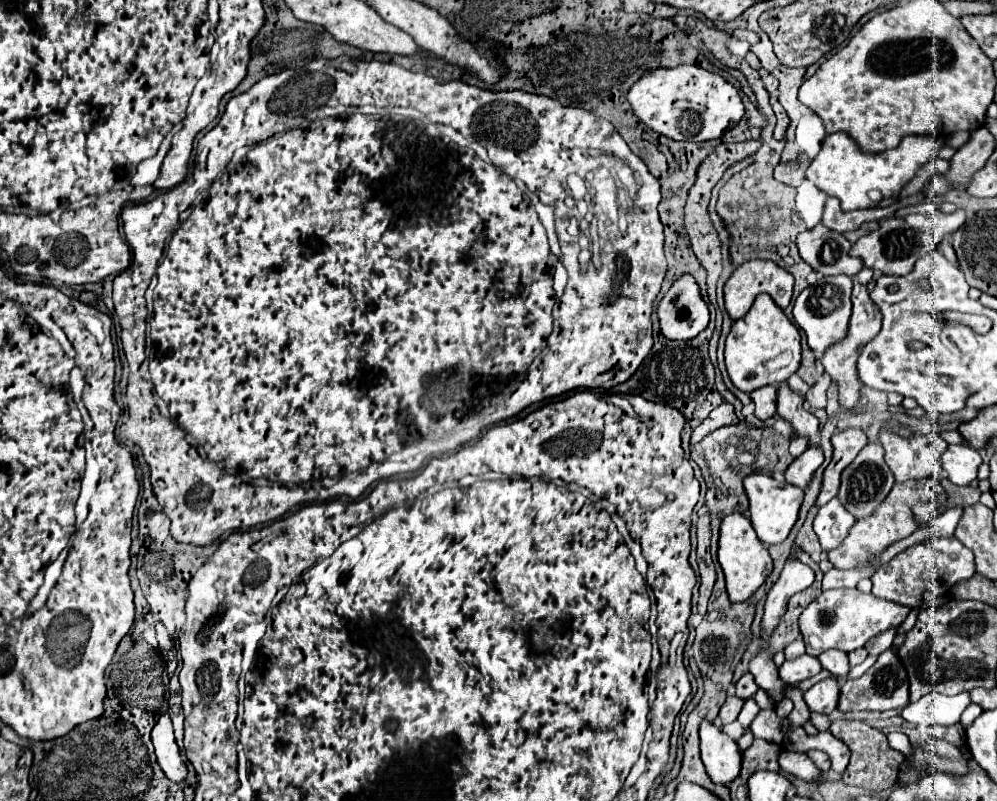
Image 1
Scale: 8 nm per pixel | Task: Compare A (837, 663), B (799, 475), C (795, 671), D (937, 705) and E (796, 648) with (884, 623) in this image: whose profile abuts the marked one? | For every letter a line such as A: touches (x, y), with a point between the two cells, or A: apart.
A: touches (834, 649)
B: apart
C: touches (811, 655)
D: apart
E: touches (804, 643)

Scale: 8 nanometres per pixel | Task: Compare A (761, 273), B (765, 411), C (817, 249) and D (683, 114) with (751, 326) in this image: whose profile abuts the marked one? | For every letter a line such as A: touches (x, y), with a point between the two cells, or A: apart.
A: touches (755, 299)
B: touches (764, 386)
C: apart
D: apart

